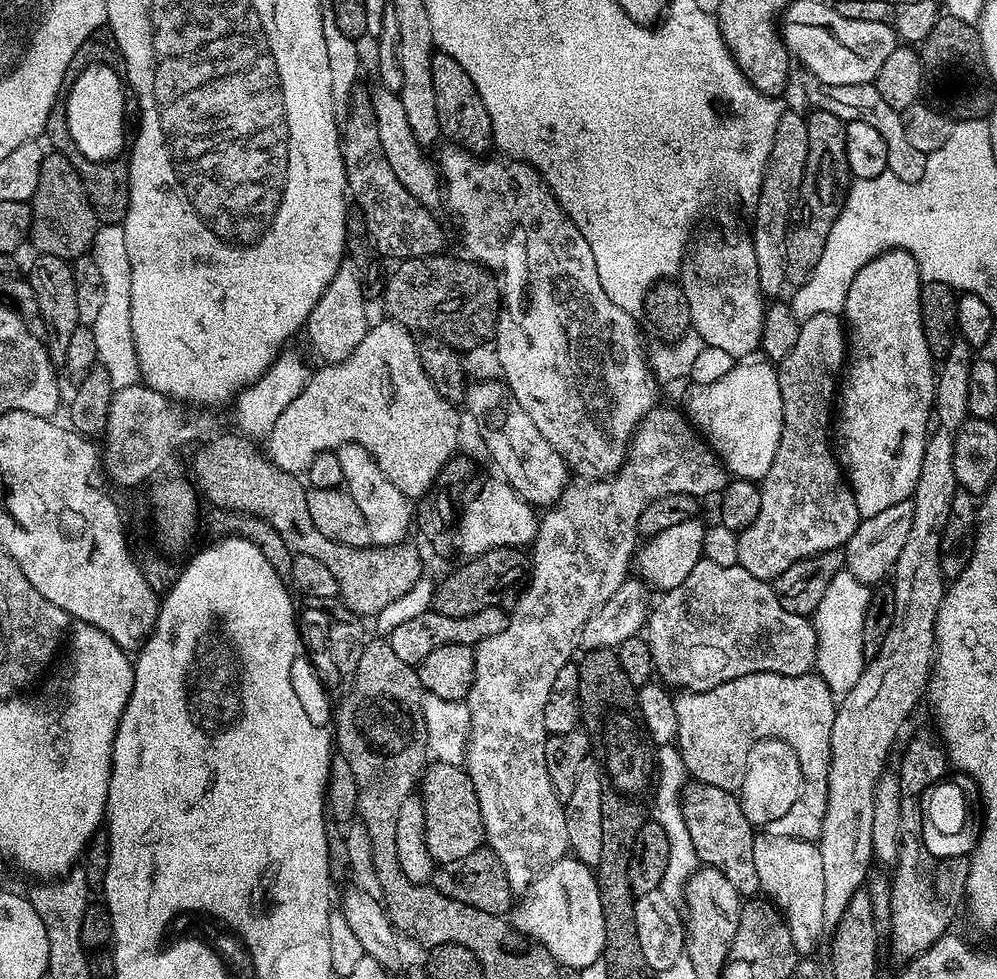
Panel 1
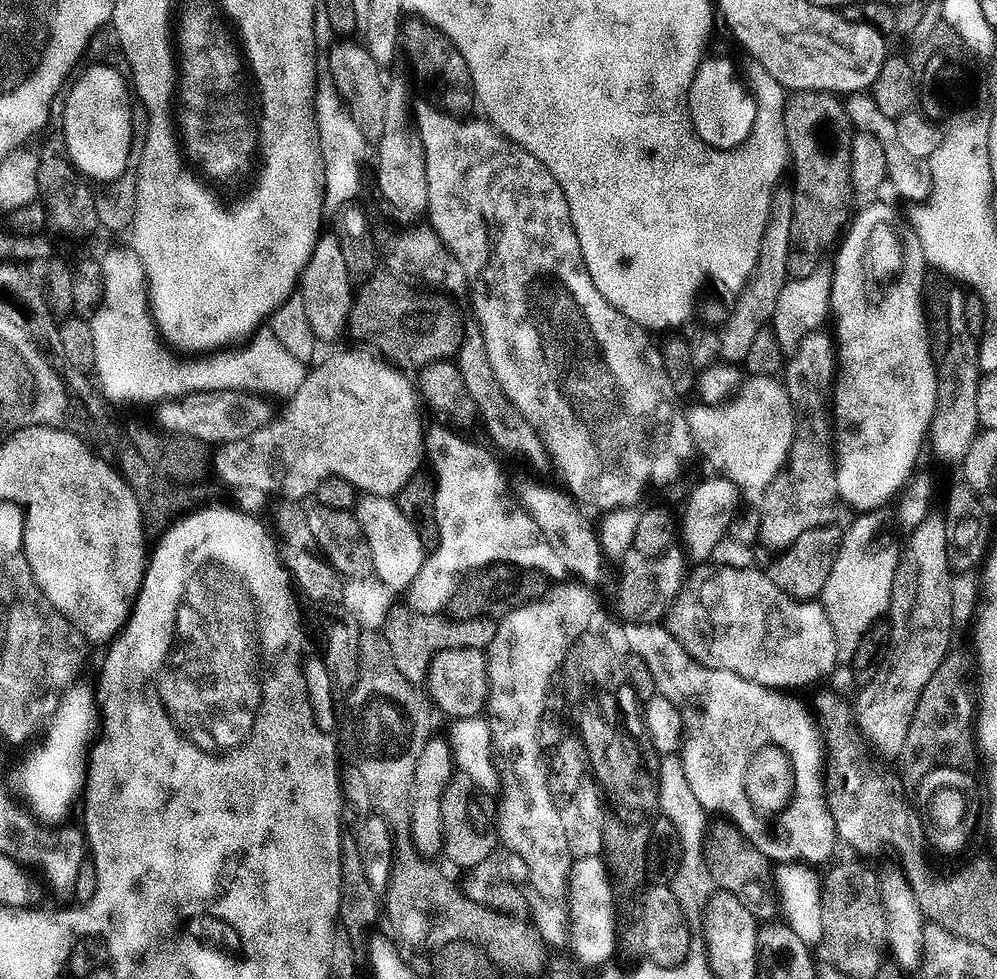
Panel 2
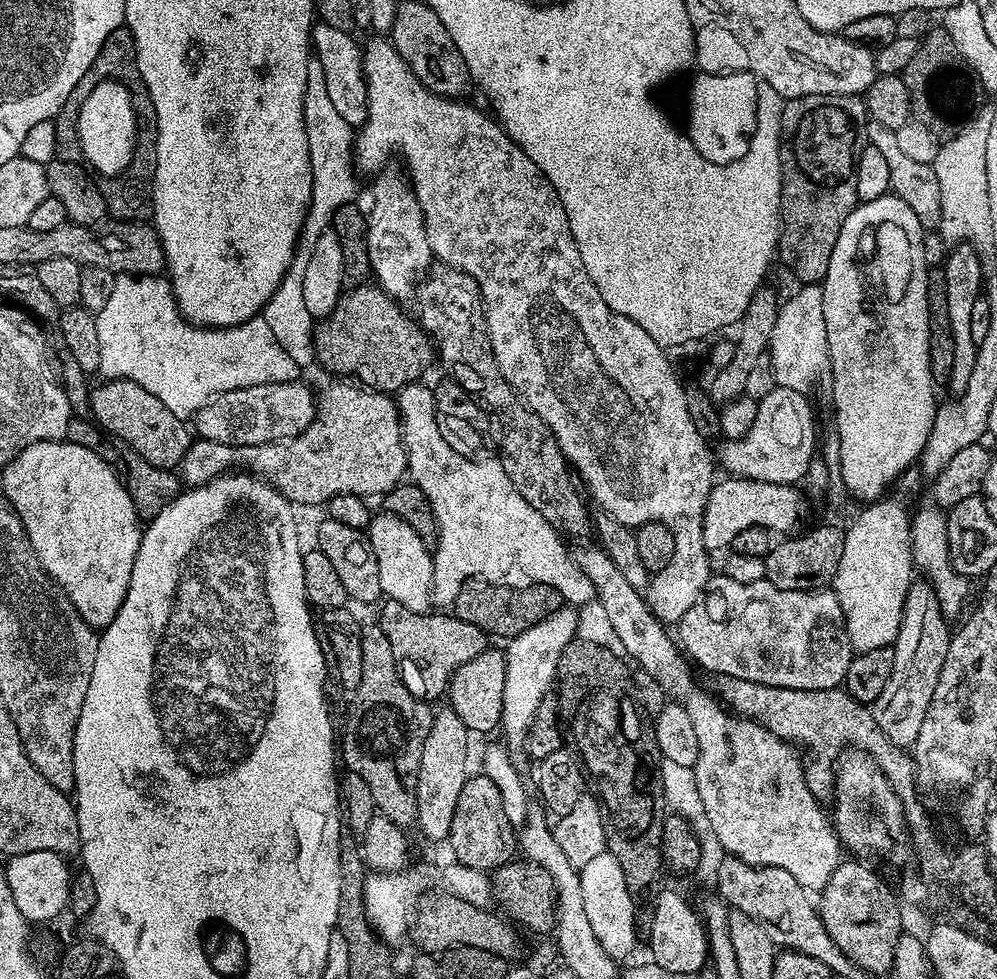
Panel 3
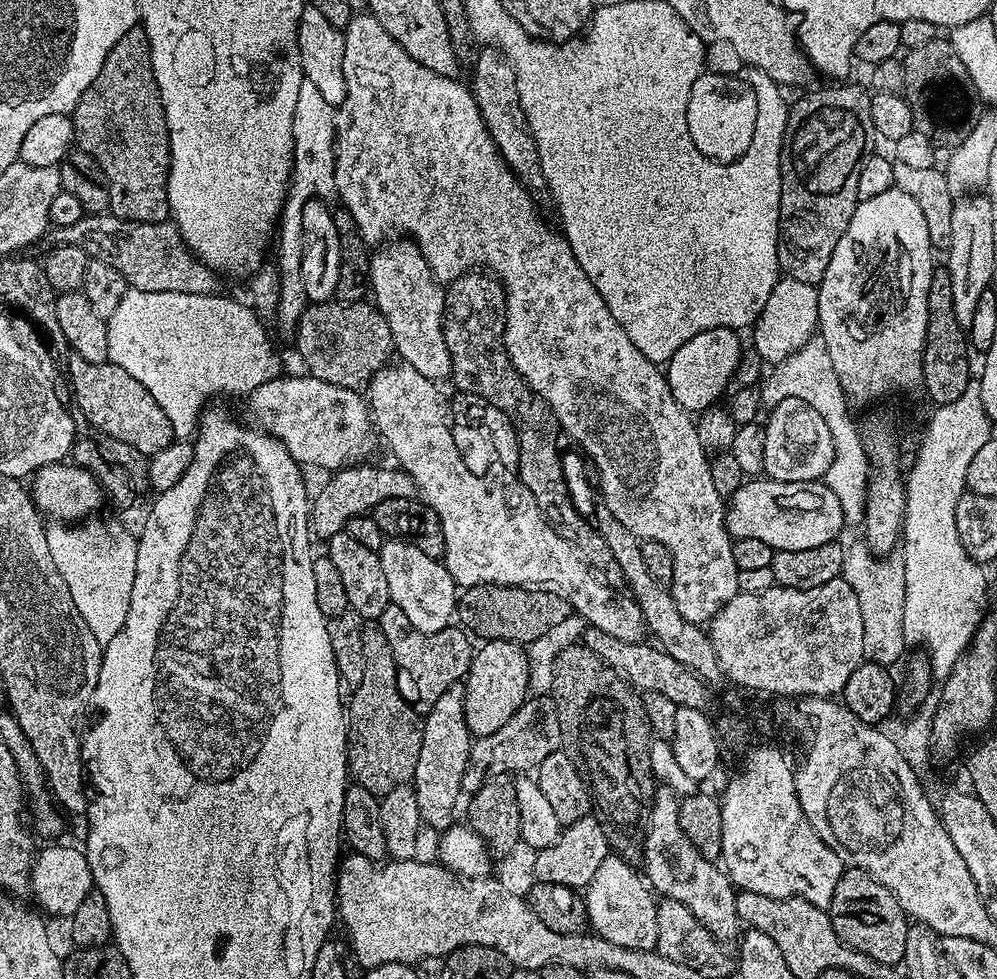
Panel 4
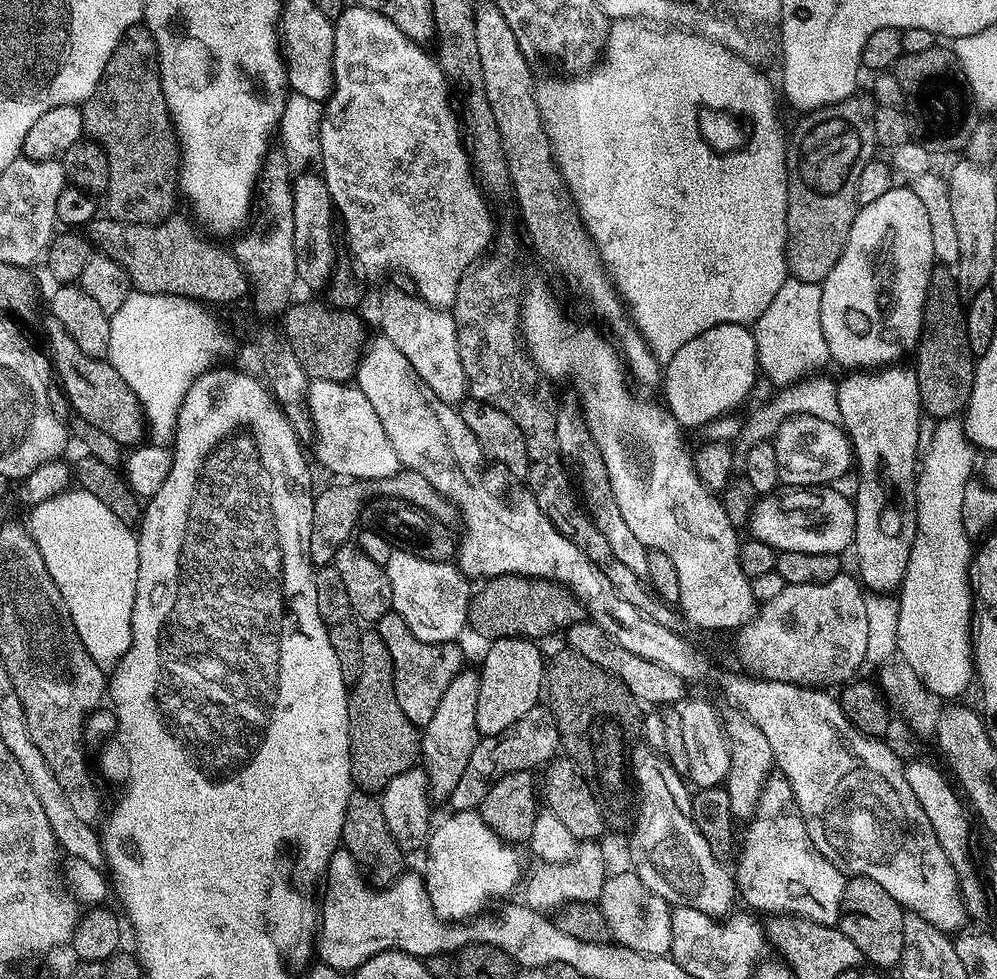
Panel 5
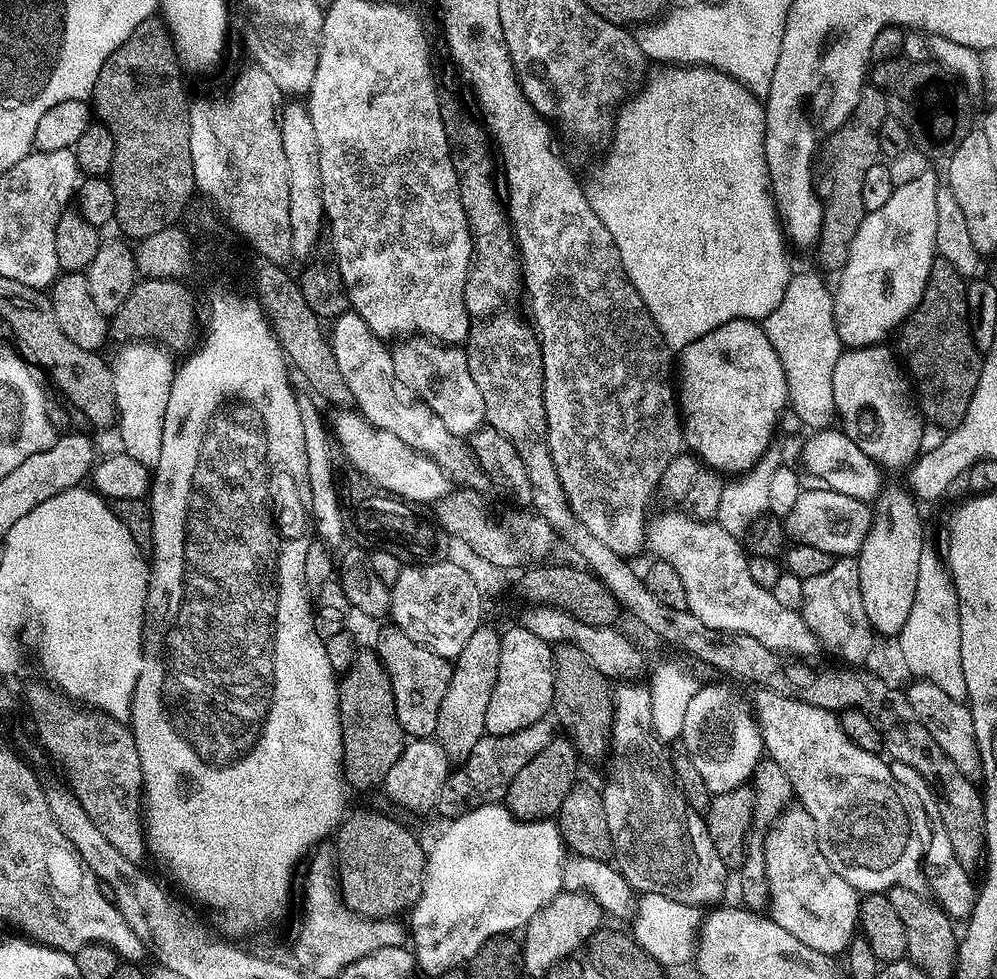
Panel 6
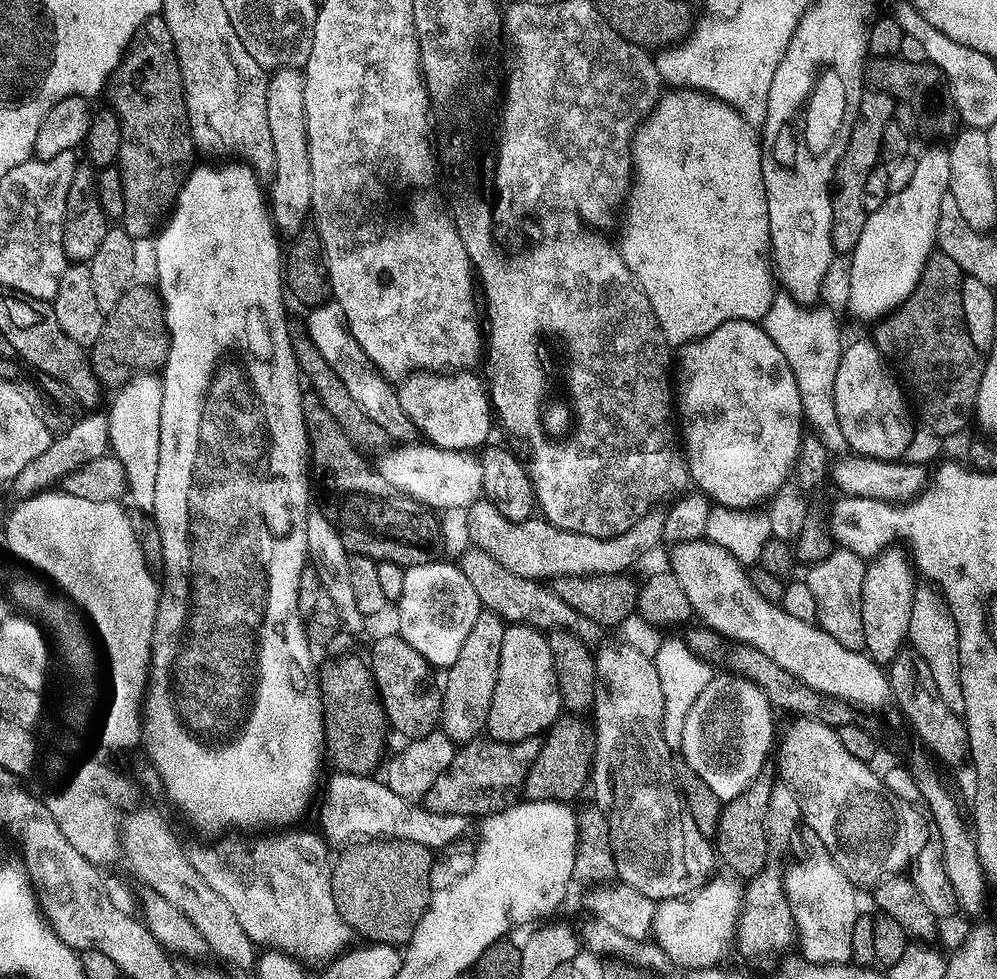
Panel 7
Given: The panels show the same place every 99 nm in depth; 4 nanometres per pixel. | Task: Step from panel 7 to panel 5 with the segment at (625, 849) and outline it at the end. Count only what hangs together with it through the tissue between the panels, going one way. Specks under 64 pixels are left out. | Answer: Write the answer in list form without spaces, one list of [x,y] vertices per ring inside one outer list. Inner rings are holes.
[[[640,744],[630,752],[630,776],[634,781],[634,815],[630,820],[632,833],[628,836],[628,860],[632,863],[629,864],[631,871],[663,900],[678,902],[681,908],[702,910],[702,914],[723,918],[733,911],[732,903],[738,900],[738,885],[733,873],[720,864],[718,858],[714,858],[706,838],[702,838],[702,830],[698,830],[698,826],[692,820],[692,796],[690,791],[688,792],[689,785],[685,777],[672,769],[667,756],[657,749],[656,752],[648,744]]]

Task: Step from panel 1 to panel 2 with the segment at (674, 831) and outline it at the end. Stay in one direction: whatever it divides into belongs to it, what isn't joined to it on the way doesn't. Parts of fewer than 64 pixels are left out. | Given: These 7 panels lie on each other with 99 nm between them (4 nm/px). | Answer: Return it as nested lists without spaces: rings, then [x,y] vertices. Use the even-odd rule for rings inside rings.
[[[665,753],[660,759],[661,785],[659,786],[659,806],[661,817],[674,825],[679,835],[680,859],[676,874],[670,878],[669,888],[678,901],[683,918],[687,923],[688,935],[703,925],[703,911],[706,902],[715,891],[715,884],[704,860],[704,838],[708,828],[708,814],[701,803],[691,793],[690,782],[686,779],[685,767],[677,753]]]

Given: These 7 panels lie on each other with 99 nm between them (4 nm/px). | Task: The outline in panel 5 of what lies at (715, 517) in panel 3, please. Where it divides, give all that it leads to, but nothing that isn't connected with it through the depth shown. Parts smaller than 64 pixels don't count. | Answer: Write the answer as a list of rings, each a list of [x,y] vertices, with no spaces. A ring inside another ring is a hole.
[[[813,486],[811,488],[789,487],[775,494],[764,494],[756,501],[750,519],[751,535],[775,548],[777,553],[801,552],[802,554],[844,554],[853,547],[856,539],[856,506],[832,486]]]

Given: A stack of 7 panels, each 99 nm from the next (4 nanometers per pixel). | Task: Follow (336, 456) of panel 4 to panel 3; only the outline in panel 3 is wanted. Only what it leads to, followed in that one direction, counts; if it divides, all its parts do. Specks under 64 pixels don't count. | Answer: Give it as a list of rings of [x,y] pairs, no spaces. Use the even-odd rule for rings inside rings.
[[[300,383],[246,386],[218,394],[197,410],[195,431],[203,439],[230,444],[234,448],[291,440],[305,432],[316,419],[317,397],[312,397],[311,390]]]

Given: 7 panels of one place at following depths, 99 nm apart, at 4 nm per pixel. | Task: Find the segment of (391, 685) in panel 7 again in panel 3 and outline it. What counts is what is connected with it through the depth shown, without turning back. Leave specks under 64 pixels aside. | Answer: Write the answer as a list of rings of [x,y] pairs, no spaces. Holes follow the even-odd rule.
[[[385,599],[379,608],[378,623],[382,634],[386,634],[390,641],[390,650],[394,650],[402,682],[406,690],[410,690],[410,694],[414,694],[414,698],[419,700],[433,702],[439,696],[441,699],[447,693],[448,682],[458,666],[466,666],[470,658],[478,658],[478,654],[482,654],[490,646],[489,633],[470,622],[462,622],[455,614],[432,616],[431,611],[406,610],[402,602],[389,599]]]

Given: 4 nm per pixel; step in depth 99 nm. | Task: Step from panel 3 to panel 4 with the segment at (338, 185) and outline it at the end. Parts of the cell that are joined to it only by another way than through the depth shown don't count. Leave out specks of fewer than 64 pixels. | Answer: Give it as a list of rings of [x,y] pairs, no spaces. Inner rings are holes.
[[[304,80],[302,86],[298,90],[298,102],[294,106],[294,134],[292,135],[294,146],[292,147],[292,175],[288,185],[288,195],[284,202],[284,210],[280,214],[278,221],[278,246],[276,252],[276,260],[280,263],[278,267],[279,277],[279,294],[277,306],[274,311],[274,319],[280,323],[280,328],[288,334],[295,333],[302,318],[304,309],[310,304],[308,295],[306,294],[306,286],[302,286],[302,246],[304,245],[304,223],[302,222],[302,214],[304,213],[304,205],[310,200],[327,201],[336,196],[336,183],[334,182],[334,158],[336,157],[336,108],[326,102],[326,98],[322,98],[322,94],[314,87],[314,82]]]

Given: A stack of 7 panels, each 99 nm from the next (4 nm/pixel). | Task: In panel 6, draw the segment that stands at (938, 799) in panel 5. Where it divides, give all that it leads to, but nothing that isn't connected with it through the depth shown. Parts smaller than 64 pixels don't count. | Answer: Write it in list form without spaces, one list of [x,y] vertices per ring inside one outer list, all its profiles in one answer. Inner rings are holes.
[[[896,760],[891,761],[891,766],[894,778],[898,778],[898,782],[902,782],[902,786],[906,786],[910,790],[914,790],[914,794],[918,794],[918,802],[922,802],[922,810],[926,810],[928,815],[928,825],[932,837],[922,856],[922,868],[926,873],[926,884],[928,880],[929,886],[932,887],[931,895],[934,897],[935,903],[939,904],[944,909],[944,913],[952,917],[953,921],[967,921],[972,914],[972,908],[976,905],[977,889],[968,885],[970,876],[966,870],[962,870],[961,863],[955,858],[954,849],[947,837],[946,827],[940,820],[941,805],[938,803],[938,797],[931,785],[923,780],[922,774],[914,770],[913,767]]]

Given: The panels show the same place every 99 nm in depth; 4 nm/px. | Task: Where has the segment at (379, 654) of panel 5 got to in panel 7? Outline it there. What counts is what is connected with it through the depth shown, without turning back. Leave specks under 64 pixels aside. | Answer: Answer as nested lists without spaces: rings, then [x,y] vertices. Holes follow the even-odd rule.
[[[345,654],[323,665],[319,673],[324,702],[326,756],[337,773],[371,776],[385,759],[384,747],[390,737],[388,715],[376,688],[376,679],[367,659],[359,660],[356,654]]]

